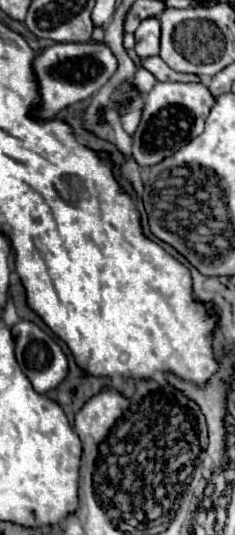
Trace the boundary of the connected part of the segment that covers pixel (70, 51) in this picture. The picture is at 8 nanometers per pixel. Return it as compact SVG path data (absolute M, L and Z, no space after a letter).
M94 42L54 44L46 48L34 60L34 70L40 80L40 96L42 96L42 106L34 114L38 118L52 118L62 108L80 102L84 98L90 98L114 76L116 68L118 60L106 44L94 44Z

